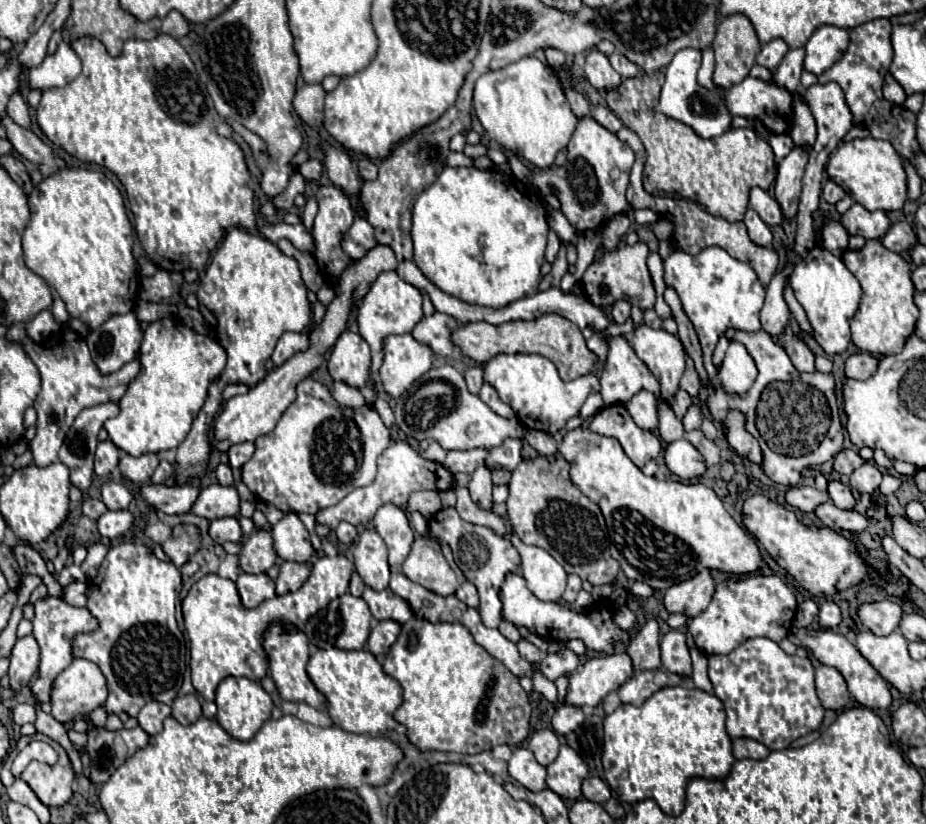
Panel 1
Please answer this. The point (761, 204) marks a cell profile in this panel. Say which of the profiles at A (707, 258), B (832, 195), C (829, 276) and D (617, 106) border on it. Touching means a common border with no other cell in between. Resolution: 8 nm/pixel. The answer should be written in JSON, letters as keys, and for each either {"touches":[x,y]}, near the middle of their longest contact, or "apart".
{"A":"apart","B":"apart","C":"apart","D":{"touches":[750,190]}}

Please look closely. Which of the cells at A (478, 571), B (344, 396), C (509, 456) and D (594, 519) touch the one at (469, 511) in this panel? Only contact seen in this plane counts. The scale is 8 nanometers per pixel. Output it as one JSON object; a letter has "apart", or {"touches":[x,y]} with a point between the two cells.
{"A":{"touches":[478,524]},"B":"apart","C":"apart","D":{"touches":[510,525]}}

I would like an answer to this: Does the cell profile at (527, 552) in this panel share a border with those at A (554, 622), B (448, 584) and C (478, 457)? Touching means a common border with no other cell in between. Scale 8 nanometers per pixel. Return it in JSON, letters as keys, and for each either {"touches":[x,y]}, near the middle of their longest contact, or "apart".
{"A":{"touches":[534,593]},"B":"apart","C":"apart"}

